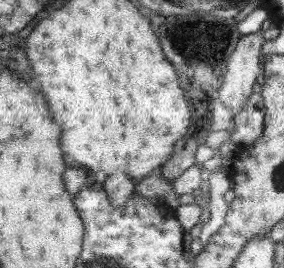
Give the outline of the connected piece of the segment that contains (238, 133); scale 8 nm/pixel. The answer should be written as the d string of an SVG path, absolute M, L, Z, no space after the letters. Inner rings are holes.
M254 90L243 103L241 111L233 118L234 127L230 140L238 147L251 145L261 137L264 127L263 98L259 90Z

